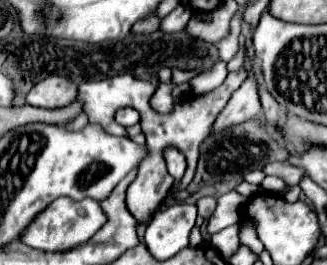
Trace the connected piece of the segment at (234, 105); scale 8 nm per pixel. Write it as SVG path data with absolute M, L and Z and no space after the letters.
M245 60L245 68L249 72L249 78L243 82L241 88L237 88L229 100L229 104L223 108L223 112L219 112L215 124L211 126L209 134L215 132L223 132L227 128L233 128L235 124L243 124L251 118L255 118L261 112L261 102L259 102L259 94L257 94L257 84L251 76L251 64Z

